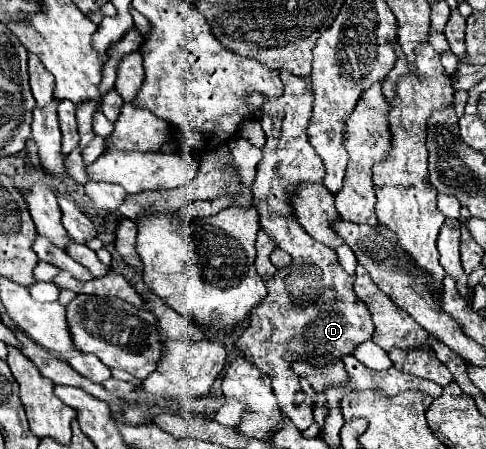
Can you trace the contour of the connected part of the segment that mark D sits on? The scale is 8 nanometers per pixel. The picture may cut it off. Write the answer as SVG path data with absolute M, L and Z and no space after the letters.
M279 70L279 78L283 82L283 94L275 100L267 100L261 110L263 114L261 126L267 136L267 144L263 146L263 158L257 164L257 178L251 188L253 188L253 208L259 214L261 230L273 240L277 250L287 252L293 260L289 266L277 268L271 278L263 280L267 288L267 298L249 316L249 326L235 340L235 348L245 358L249 358L261 372L269 374L273 392L277 400L281 400L281 412L303 432L313 422L313 406L309 400L303 400L301 404L295 402L295 394L299 392L301 386L299 386L299 376L293 374L289 362L293 362L293 358L305 358L305 362L317 362L317 366L321 366L321 362L325 362L329 354L333 354L333 358L351 354L361 342L371 338L373 322L367 306L353 294L353 276L343 272L343 268L337 262L335 250L329 250L327 246L321 246L321 242L309 238L309 234L305 234L305 230L301 230L301 226L293 222L293 214L289 214L291 186L297 182L321 182L325 176L325 166L307 140L307 126L311 122L313 96L315 96L311 78L309 76L301 78L285 70Z

